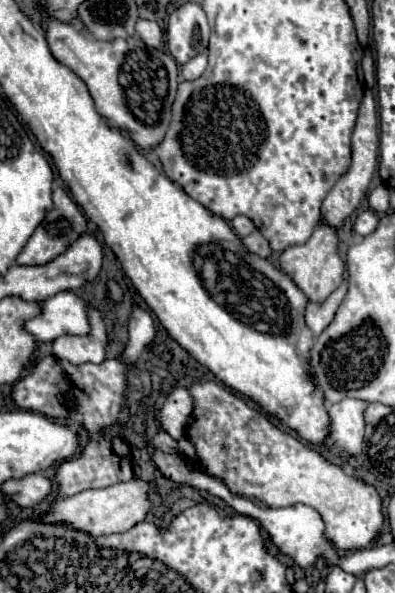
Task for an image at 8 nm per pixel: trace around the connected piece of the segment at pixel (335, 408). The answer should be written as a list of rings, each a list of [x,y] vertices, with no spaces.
[[[343,399],[329,407],[331,427],[327,441],[333,443],[333,449],[343,459],[361,453],[365,433],[363,411],[367,409],[367,405],[369,403],[361,399]]]

